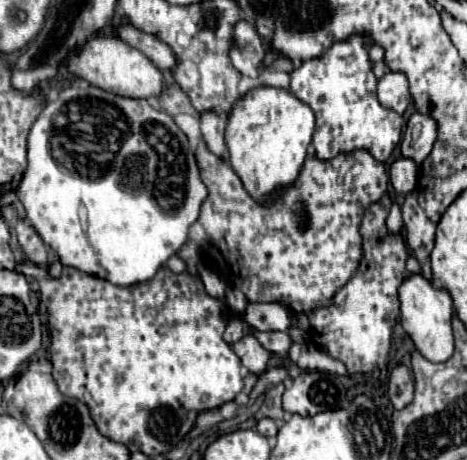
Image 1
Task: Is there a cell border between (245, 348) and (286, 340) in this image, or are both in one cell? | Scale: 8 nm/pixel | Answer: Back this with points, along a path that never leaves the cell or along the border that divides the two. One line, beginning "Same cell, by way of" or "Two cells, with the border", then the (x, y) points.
Two cells, with the border (247, 332), (251, 333), (255, 338), (257, 338), (257, 340), (261, 343), (261, 346), (264, 346), (272, 355)

